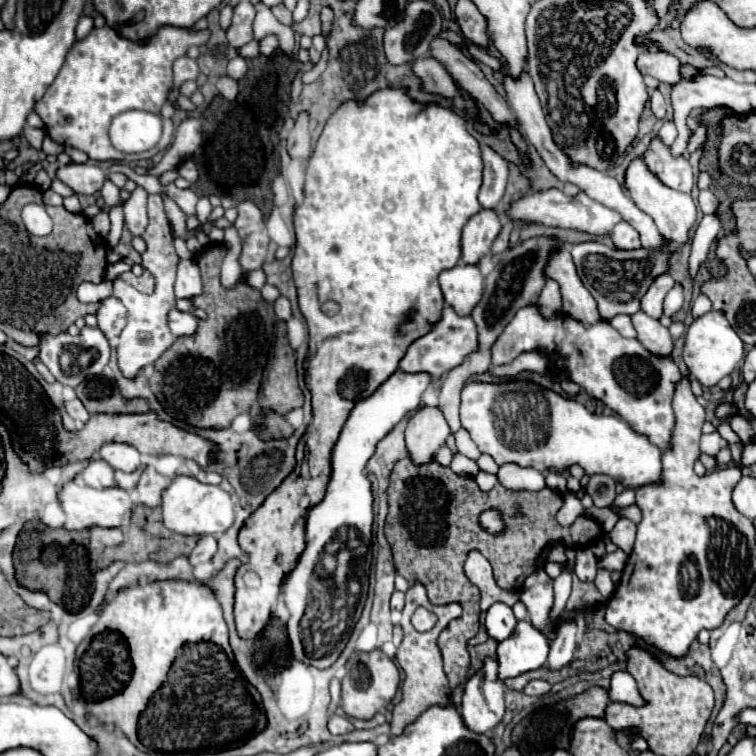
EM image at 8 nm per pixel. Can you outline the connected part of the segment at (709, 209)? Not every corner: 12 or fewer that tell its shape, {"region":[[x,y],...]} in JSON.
{"region":[[700,190],[698,202],[704,214],[714,214],[718,202],[710,190]]}

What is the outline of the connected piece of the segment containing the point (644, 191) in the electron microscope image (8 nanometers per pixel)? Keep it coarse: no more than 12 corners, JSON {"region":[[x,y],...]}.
{"region":[[642,158],[624,188],[662,236],[684,244],[696,222],[690,194],[656,178]]}

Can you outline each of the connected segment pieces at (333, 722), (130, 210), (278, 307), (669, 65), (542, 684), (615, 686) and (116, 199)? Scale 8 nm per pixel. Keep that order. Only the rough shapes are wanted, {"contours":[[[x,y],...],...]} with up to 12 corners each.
{"contours":[[[332,716],[330,734],[352,732],[352,724],[344,716]],[[136,188],[124,202],[126,226],[142,236],[148,226],[148,192]],[[280,296],[274,302],[274,312],[280,320],[290,320],[290,302]],[[664,50],[640,52],[642,74],[666,84],[680,80],[680,60]],[[532,680],[524,692],[530,696],[548,694],[552,684],[546,680]],[[628,672],[612,676],[610,700],[636,706],[640,692]],[[106,182],[100,194],[106,206],[122,204],[120,190]]]}

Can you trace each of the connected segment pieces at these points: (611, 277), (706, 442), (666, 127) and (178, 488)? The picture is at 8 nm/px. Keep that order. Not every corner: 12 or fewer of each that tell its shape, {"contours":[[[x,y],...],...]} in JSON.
{"contours":[[[570,246],[604,320],[640,310],[668,250]],[[718,432],[702,434],[700,448],[716,456],[726,448],[726,440]],[[664,122],[658,136],[668,146],[678,136],[674,122]],[[178,476],[162,494],[164,526],[222,534],[234,502],[218,486]]]}

